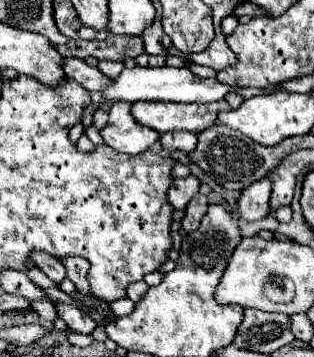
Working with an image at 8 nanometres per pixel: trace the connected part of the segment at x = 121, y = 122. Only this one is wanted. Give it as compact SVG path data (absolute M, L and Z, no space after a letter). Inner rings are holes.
M115 102L109 110L109 122L101 130L101 136L115 152L137 156L145 152L155 140L159 140L159 132L137 124L129 114L129 108L129 102Z

